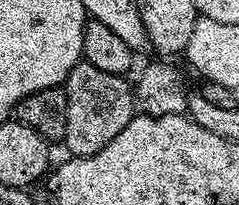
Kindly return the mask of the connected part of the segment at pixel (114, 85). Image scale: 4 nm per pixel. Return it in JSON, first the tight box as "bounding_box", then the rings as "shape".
{"bounding_box":[62,63,134,156],"shape":[[[78,63],[62,85],[66,94],[66,134],[62,144],[73,156],[93,156],[111,142],[130,122],[134,115],[134,88],[127,79],[118,74],[106,74],[98,66]]]}

